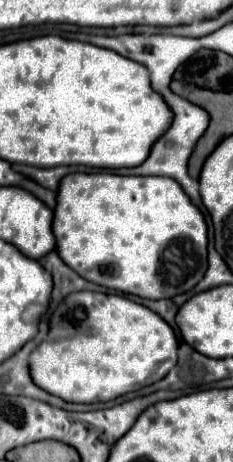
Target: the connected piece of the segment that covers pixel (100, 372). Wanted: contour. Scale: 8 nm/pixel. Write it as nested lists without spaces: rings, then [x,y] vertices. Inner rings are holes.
[[[75,292],[53,312],[45,342],[29,358],[33,380],[67,402],[109,402],[165,378],[179,358],[175,330],[153,310],[117,294]]]

